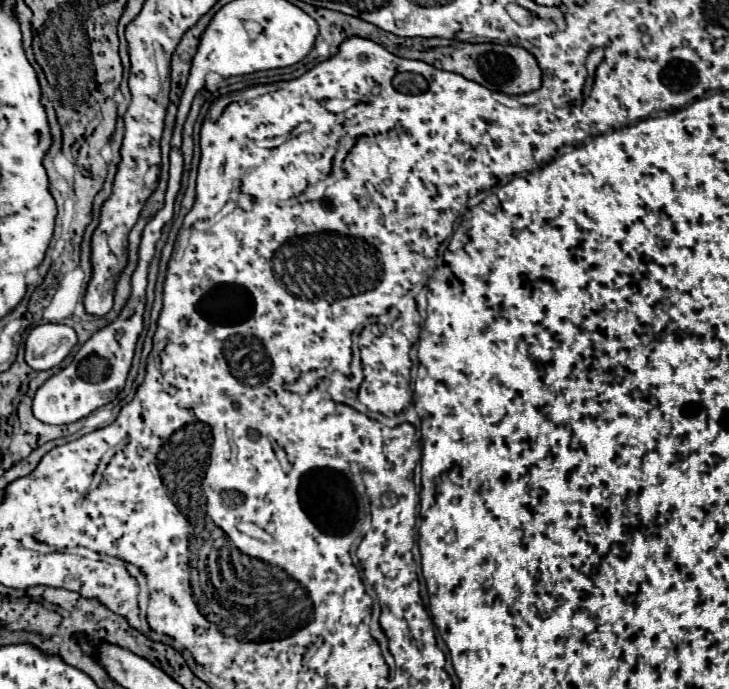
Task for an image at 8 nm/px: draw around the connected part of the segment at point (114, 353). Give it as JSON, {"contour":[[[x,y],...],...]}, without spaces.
{"contour":[[[132,294],[118,314],[114,322],[106,328],[98,330],[72,358],[72,364],[50,376],[40,390],[36,390],[36,398],[32,404],[34,416],[46,424],[72,424],[92,410],[108,404],[122,388],[132,364],[136,340],[144,328],[144,296]]]}

